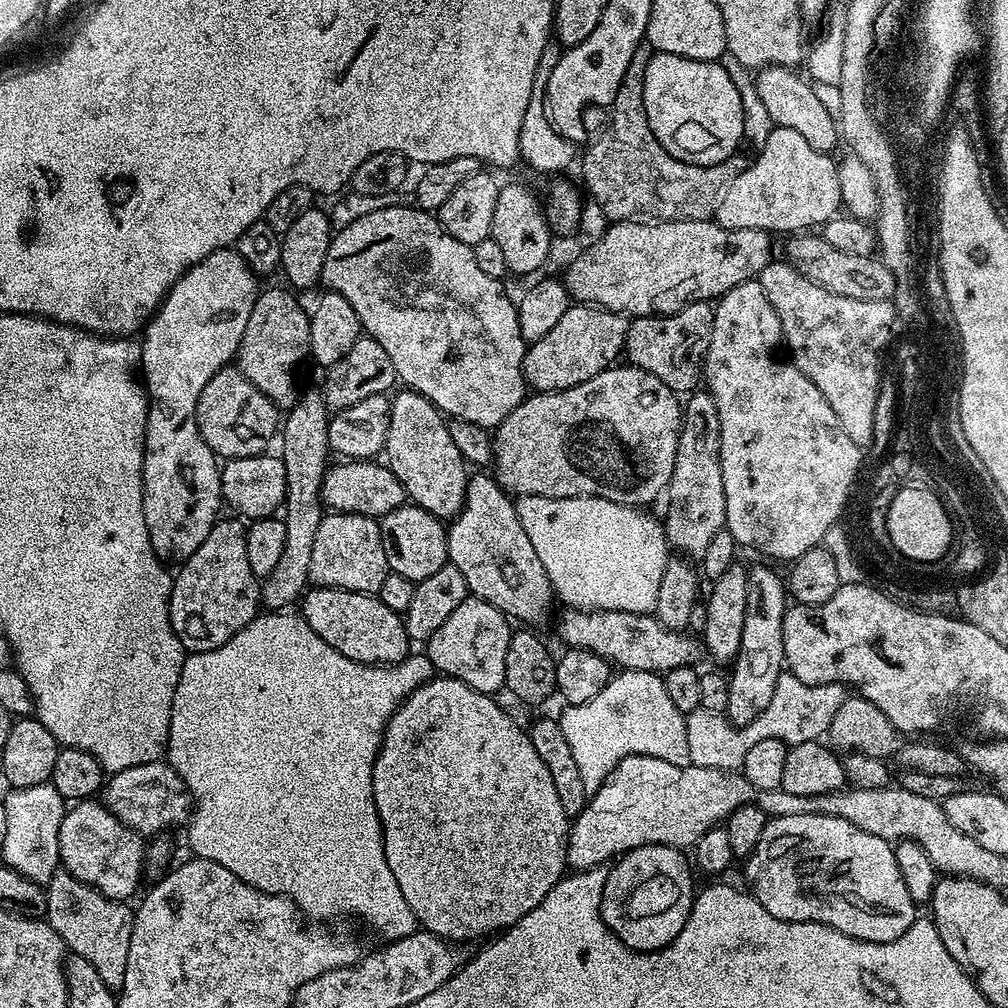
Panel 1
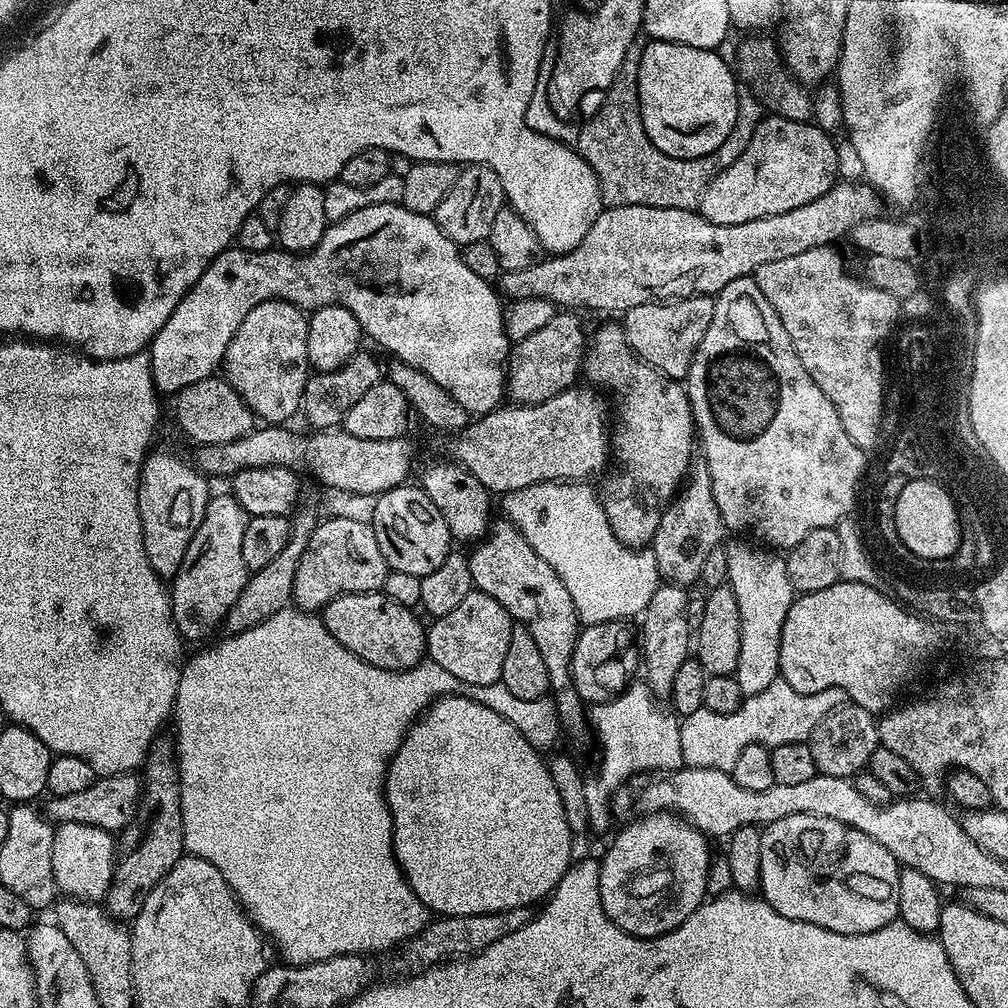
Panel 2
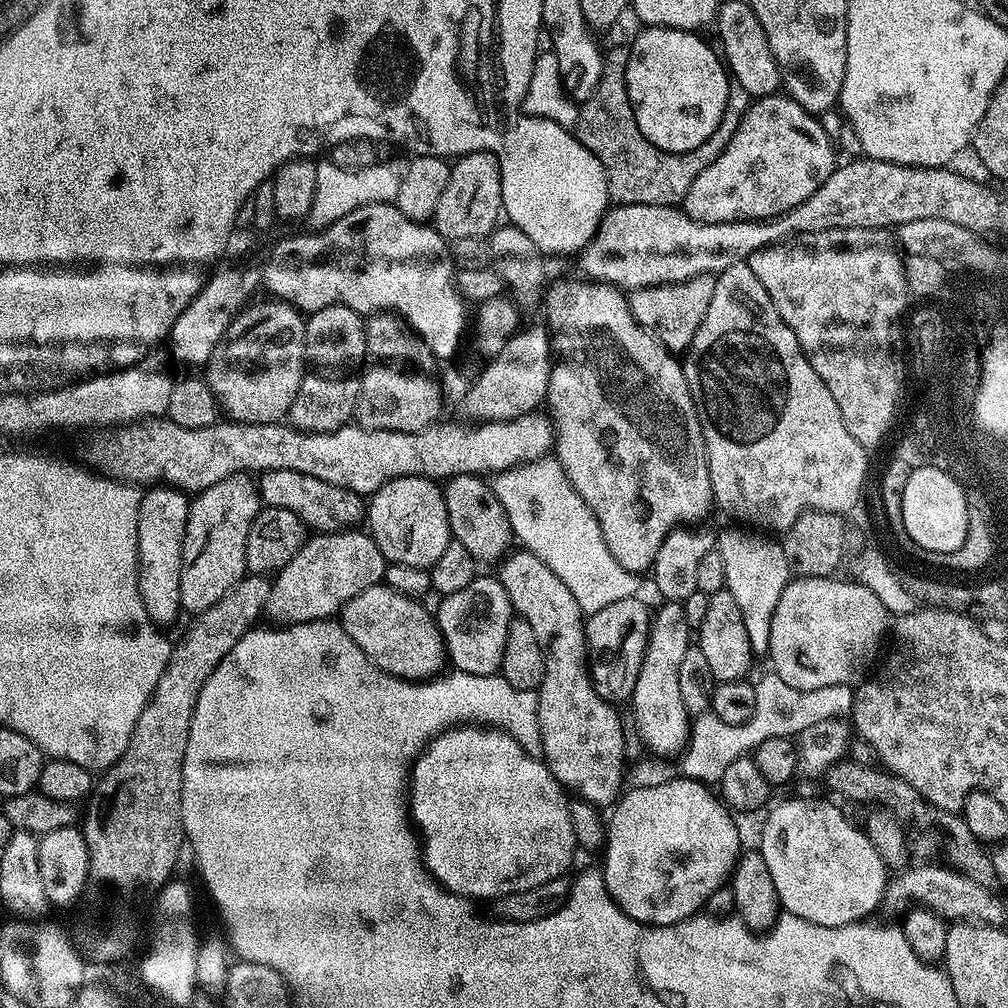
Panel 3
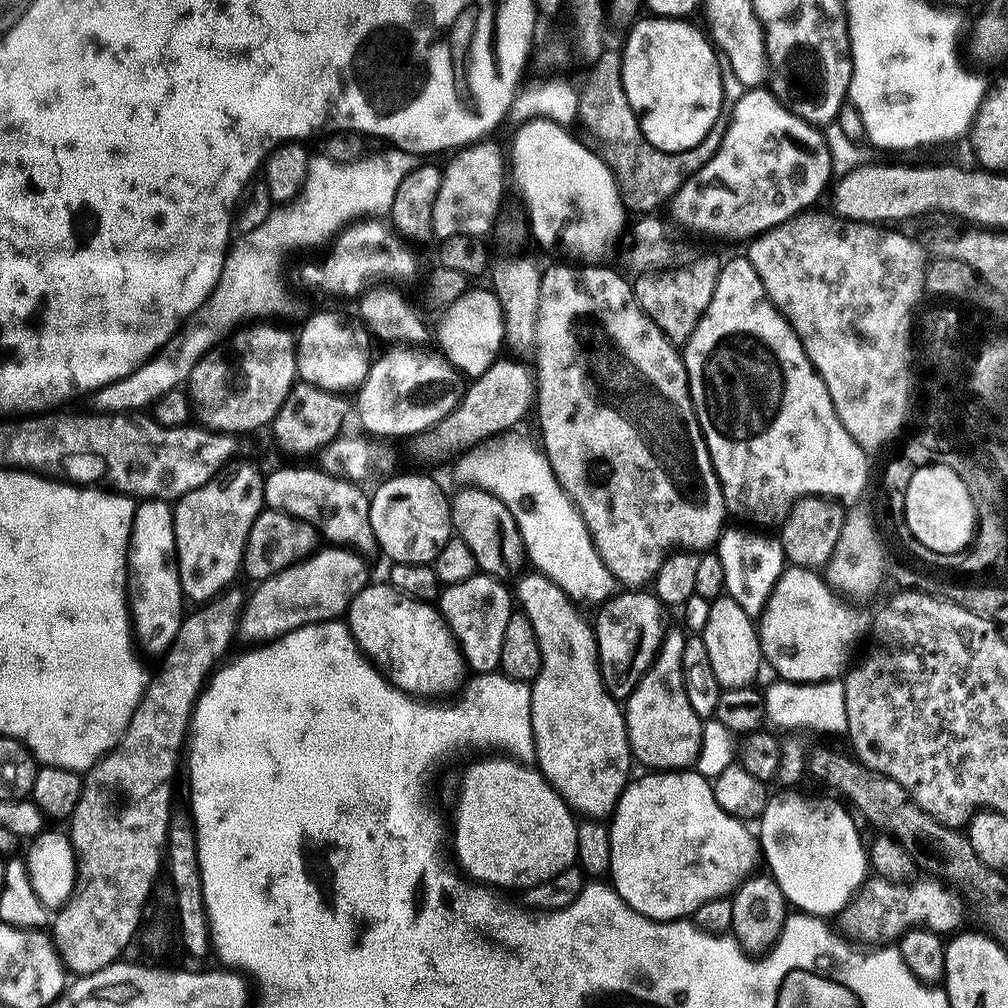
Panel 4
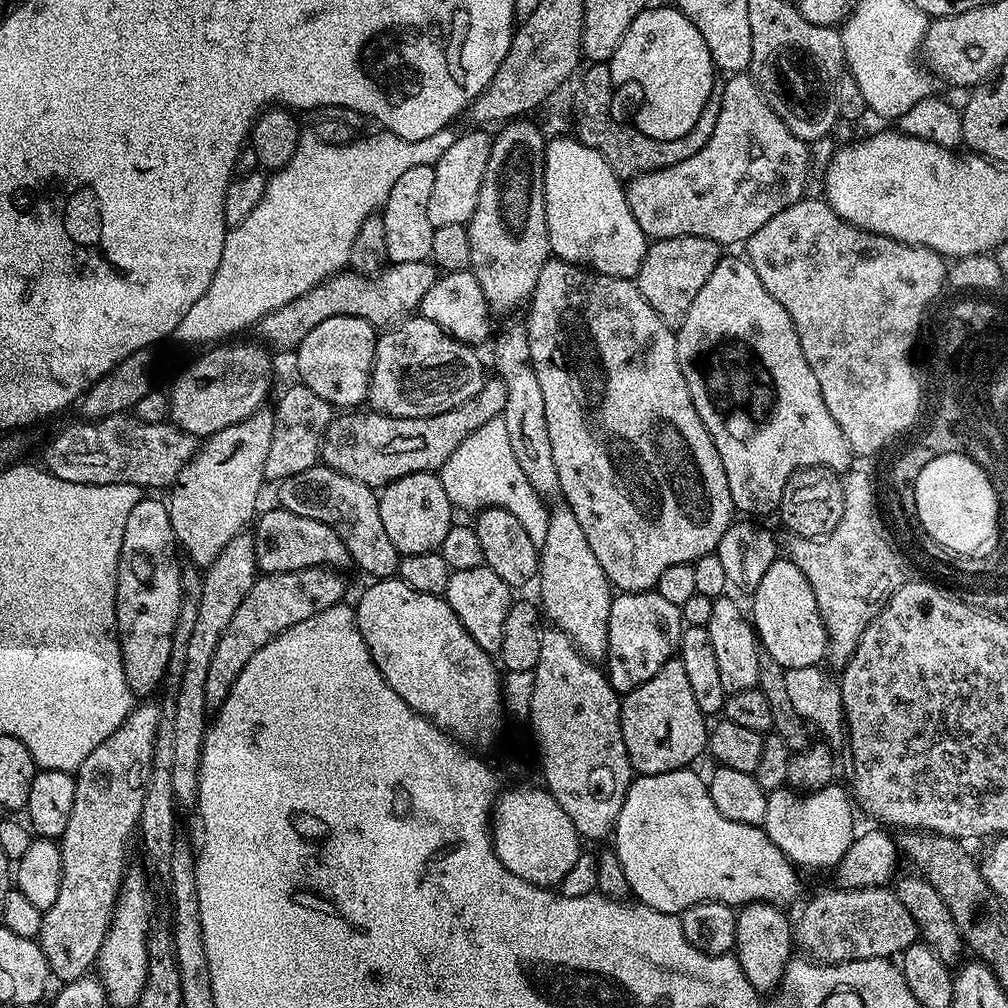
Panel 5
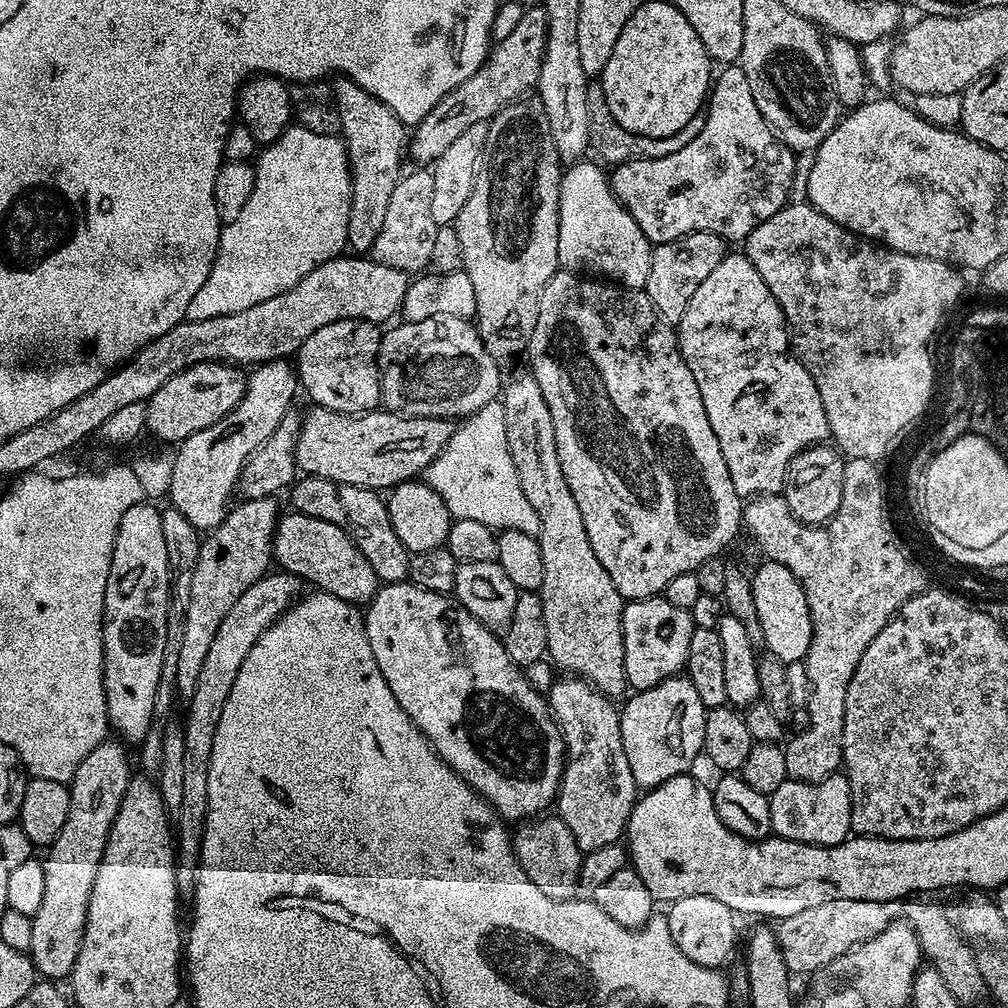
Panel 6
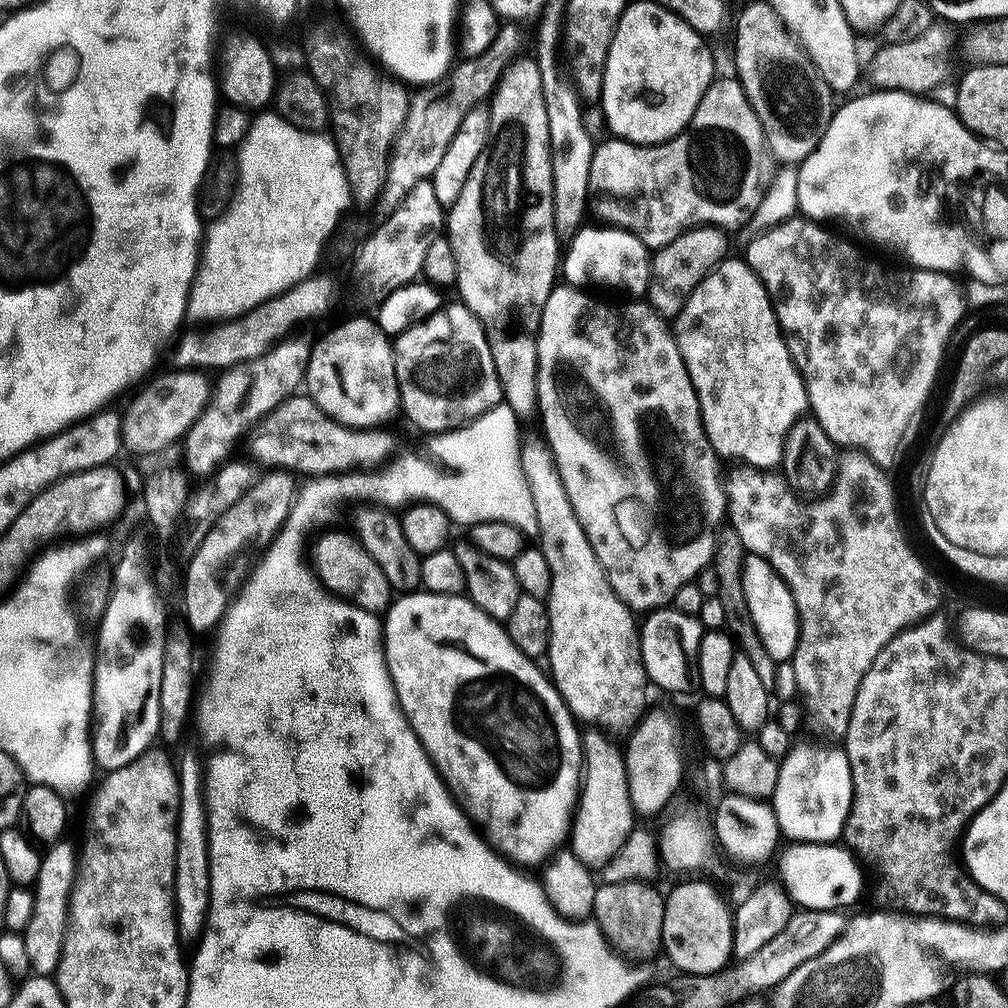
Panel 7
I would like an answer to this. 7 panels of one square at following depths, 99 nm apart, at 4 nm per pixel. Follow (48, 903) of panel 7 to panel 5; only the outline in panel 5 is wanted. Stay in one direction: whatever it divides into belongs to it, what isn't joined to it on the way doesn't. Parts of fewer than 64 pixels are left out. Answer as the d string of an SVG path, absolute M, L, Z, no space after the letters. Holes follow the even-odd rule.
M140 702L133 707L127 718L122 722L122 726L118 726L118 730L114 730L114 734L110 734L110 738L106 738L106 742L102 742L98 746L94 746L94 750L90 750L90 754L80 763L80 767L76 769L74 775L76 777L76 789L74 790L74 810L70 810L70 822L66 822L66 830L63 836L59 837L58 847L60 849L60 885L58 886L58 896L54 898L54 902L49 908L43 909L40 918L40 934L38 943L42 954L48 963L48 971L53 977L56 976L60 982L71 982L79 980L85 975L87 968L91 969L95 963L96 956L100 953L100 947L104 941L104 935L108 932L108 925L112 919L112 909L116 906L116 897L120 894L120 886L124 883L126 875L126 867L124 868L124 851L128 848L128 839L133 838L138 828L140 819L140 811L143 804L143 792L145 784L148 780L148 772L152 768L152 755L154 754L155 734L158 730L158 720L160 705L153 702Z

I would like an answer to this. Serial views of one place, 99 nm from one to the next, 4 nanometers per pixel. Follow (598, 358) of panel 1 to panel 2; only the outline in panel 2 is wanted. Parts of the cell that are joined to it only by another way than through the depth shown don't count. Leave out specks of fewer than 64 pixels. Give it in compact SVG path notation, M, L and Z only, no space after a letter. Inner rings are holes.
M572 310L557 311L542 330L534 330L530 338L522 338L511 345L506 365L506 392L509 397L513 396L516 404L541 404L546 398L554 398L577 383L584 363L586 332L584 336L584 324L576 316L579 315Z

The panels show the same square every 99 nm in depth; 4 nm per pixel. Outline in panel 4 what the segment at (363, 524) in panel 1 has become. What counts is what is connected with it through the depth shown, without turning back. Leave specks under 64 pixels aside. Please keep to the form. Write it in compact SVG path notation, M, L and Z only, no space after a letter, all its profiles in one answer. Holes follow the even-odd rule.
M343 546L324 547L313 552L306 559L299 560L297 564L292 564L286 570L259 581L253 587L256 589L246 596L242 604L238 625L239 638L249 640L249 645L259 646L267 644L269 640L276 640L295 628L307 624L321 624L327 620L340 620L347 613L350 602L354 602L356 595L364 589L365 584L369 583L368 568L364 565L367 563L362 556Z

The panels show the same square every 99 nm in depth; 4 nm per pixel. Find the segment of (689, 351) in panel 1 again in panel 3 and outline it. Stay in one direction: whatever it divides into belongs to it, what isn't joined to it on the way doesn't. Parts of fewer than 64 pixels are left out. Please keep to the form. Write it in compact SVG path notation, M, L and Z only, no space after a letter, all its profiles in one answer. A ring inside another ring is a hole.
M703 274L672 284L639 288L628 296L628 307L643 328L652 333L669 352L683 353L692 344L694 334L714 298L716 276Z

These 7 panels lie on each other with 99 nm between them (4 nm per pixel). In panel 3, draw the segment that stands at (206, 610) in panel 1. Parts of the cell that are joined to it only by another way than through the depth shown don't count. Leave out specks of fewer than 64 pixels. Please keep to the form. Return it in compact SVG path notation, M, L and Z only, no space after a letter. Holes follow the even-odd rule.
M237 474L191 497L184 522L184 534L180 545L180 607L185 613L205 612L218 598L227 594L246 572L244 546L252 519L261 511L262 501L257 485L248 474Z

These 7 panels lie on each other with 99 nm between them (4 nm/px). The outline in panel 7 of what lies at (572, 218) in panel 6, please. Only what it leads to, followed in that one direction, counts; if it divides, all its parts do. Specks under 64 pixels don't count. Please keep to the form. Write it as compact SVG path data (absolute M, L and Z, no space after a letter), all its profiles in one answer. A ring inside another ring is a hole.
M599 226L600 228L581 227L571 237L569 246L562 256L562 276L573 286L592 286L601 284L604 288L617 288L620 292L629 292L632 298L640 298L648 291L652 282L652 261L650 249L634 234L623 228Z

